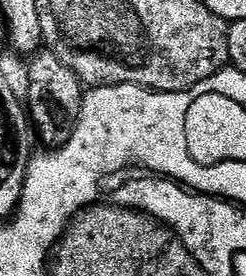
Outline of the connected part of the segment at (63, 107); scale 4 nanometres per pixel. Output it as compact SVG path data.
M51 50L36 53L30 60L29 66L29 92L25 98L29 118L36 135L43 145L49 148L63 147L71 140L76 126L79 124L80 112L83 109L84 85L73 70Z

